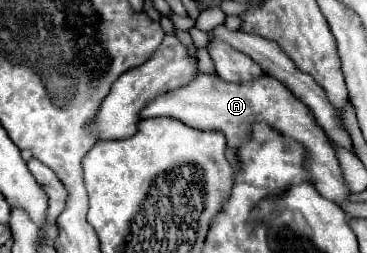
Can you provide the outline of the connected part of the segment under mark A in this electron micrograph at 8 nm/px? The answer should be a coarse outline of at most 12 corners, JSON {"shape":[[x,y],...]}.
{"shape":[[197,75],[139,113],[219,131],[229,147],[267,123],[307,147],[315,189],[349,201],[313,111],[271,75]]}

